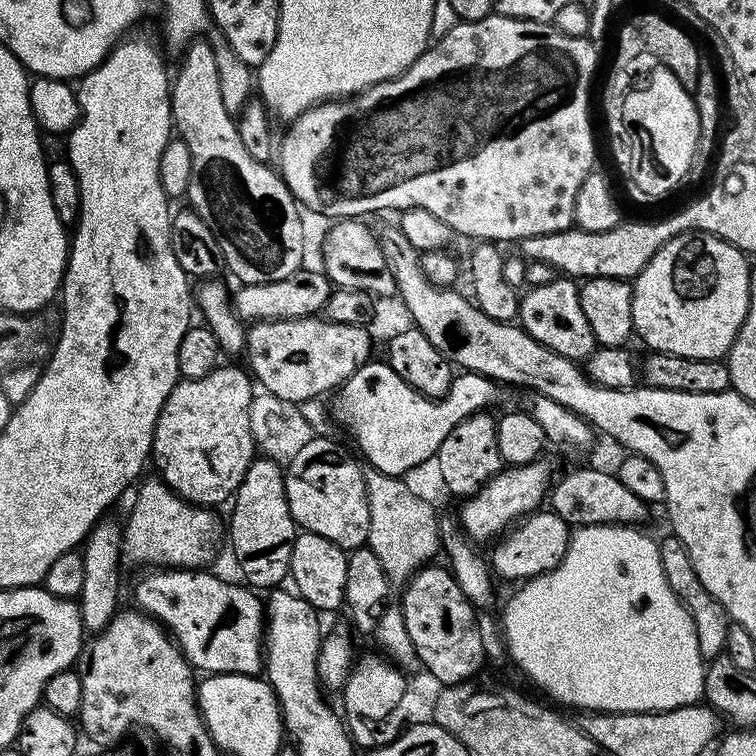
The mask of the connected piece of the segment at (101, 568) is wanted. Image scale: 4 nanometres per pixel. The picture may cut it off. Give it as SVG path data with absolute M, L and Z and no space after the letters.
M101 518L90 529L80 552L83 567L82 590L78 597L80 618L85 629L92 634L102 631L121 607L120 560L124 556L124 529L121 521L108 519Z

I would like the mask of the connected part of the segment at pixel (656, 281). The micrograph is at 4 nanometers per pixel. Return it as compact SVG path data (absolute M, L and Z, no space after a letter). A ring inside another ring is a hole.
M684 232L668 240L659 248L660 260L650 258L632 284L632 309L634 310L634 332L641 336L654 352L678 354L682 358L727 357L748 309L750 294L749 257L739 252L734 245L709 232Z

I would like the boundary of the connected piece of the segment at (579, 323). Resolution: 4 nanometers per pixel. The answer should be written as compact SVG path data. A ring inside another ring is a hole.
M557 278L546 286L532 286L523 293L518 313L518 323L525 328L542 346L554 350L559 356L577 362L587 361L596 351L598 345L594 338L594 330L590 330L590 322L586 322L586 314L582 310L580 289L572 278Z

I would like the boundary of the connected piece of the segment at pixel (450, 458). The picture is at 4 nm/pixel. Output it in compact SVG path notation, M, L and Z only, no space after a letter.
M485 410L470 414L470 418L462 418L450 434L446 434L442 446L438 446L436 458L440 469L443 471L443 479L449 493L467 498L473 496L478 489L490 478L499 474L501 468L505 467L502 454L498 454L498 426L497 417L491 416L491 411Z

